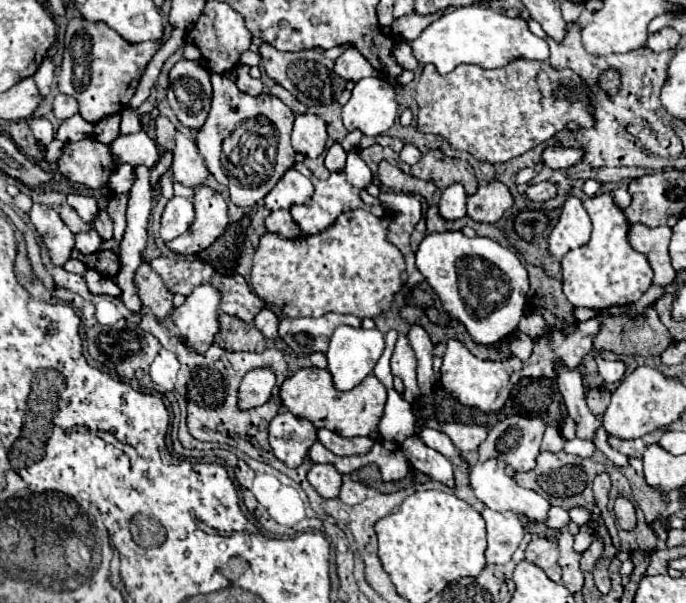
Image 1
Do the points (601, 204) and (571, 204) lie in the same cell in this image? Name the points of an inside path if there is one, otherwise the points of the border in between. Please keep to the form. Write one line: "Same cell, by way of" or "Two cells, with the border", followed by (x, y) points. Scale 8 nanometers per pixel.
Two cells, with the border (561, 262), (562, 259), (570, 251), (583, 247), (590, 240), (593, 231), (593, 225), (590, 216), (586, 211), (586, 208), (583, 206), (583, 202)

